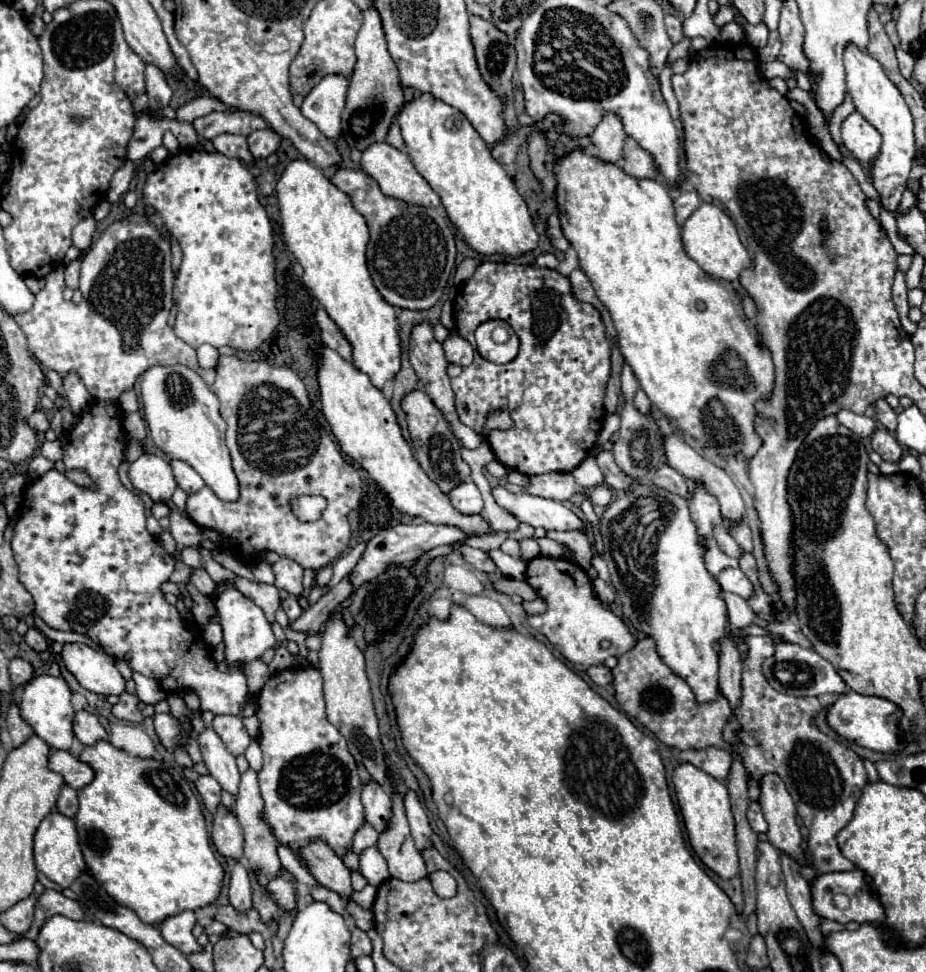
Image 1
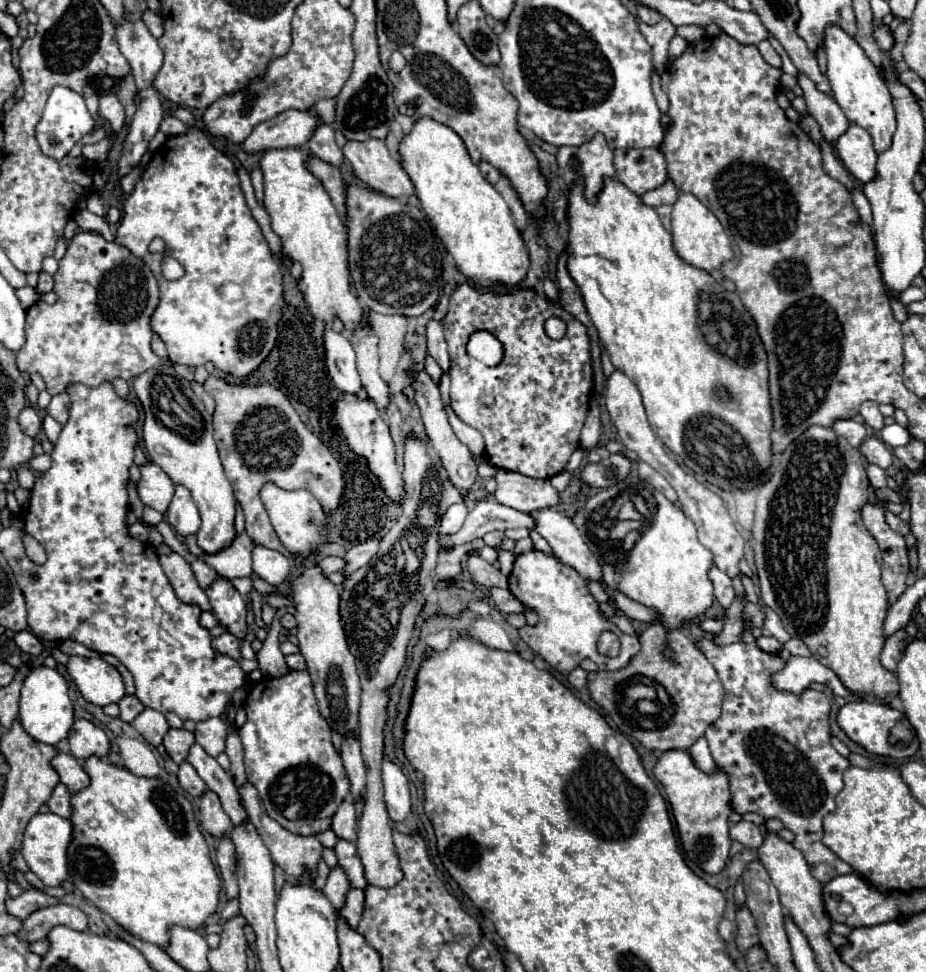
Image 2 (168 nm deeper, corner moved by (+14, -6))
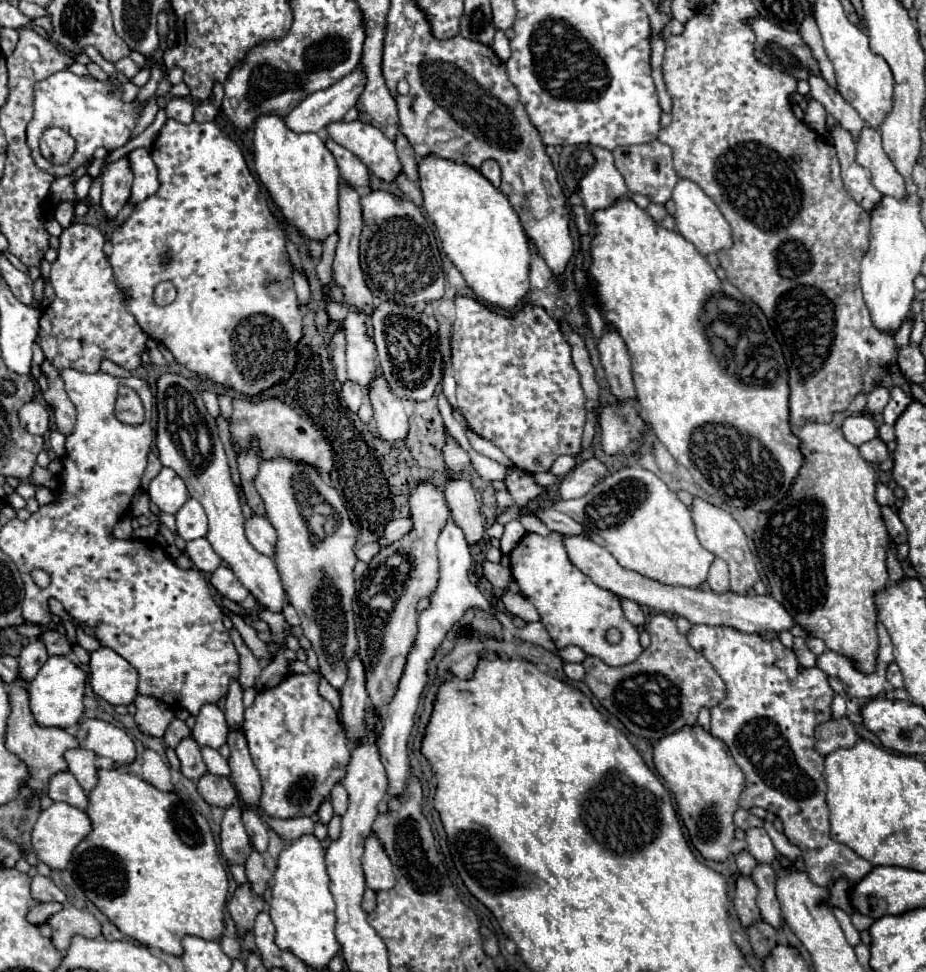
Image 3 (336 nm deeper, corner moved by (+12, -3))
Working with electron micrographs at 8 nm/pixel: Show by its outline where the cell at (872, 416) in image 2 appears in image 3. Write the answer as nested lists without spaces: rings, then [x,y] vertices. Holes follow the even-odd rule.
[[[877,386],[877,388],[873,388],[873,390],[869,392],[867,410],[869,410],[871,414],[877,414],[877,412],[881,412],[881,410],[885,408],[887,400],[889,400],[889,390],[883,388],[883,386]]]

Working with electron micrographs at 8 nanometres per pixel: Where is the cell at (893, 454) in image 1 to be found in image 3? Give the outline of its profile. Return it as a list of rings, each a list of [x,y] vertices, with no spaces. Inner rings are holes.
[[[873,438],[873,440],[865,442],[865,444],[861,444],[859,452],[871,464],[881,464],[883,460],[889,458],[889,450],[887,450],[887,446],[885,446],[885,442],[881,438]]]

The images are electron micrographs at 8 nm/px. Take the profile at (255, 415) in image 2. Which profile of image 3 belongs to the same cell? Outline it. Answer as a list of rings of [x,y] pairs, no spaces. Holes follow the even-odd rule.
[[[235,398],[233,400],[233,420],[231,420],[231,438],[241,444],[243,452],[237,456],[239,472],[241,472],[241,484],[243,484],[245,496],[247,496],[247,504],[257,514],[265,514],[263,502],[261,502],[257,490],[253,488],[253,478],[255,478],[257,466],[263,458],[287,456],[291,460],[307,462],[307,464],[319,468],[319,472],[323,472],[323,474],[329,474],[333,468],[333,452],[331,452],[327,438],[309,420],[303,420],[295,410],[291,410],[285,402],[281,402],[277,398],[263,400],[257,404],[253,404],[249,400]],[[253,436],[257,436],[261,442],[261,454],[255,454],[251,450],[251,438]]]

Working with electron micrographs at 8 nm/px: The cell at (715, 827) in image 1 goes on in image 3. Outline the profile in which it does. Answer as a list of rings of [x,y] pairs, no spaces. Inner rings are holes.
[[[683,726],[675,734],[667,734],[653,745],[656,772],[673,792],[679,816],[691,836],[693,846],[707,860],[727,860],[729,844],[735,836],[733,814],[745,788],[745,774],[731,758],[723,740],[715,738],[703,726]]]

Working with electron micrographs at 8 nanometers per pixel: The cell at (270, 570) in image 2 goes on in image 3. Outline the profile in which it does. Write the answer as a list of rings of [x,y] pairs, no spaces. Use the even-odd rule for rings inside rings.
[[[253,512],[245,520],[245,536],[253,544],[253,548],[259,550],[261,554],[265,554],[265,556],[275,554],[277,534],[275,534],[275,528],[271,526],[271,522],[267,522],[265,516],[259,516],[259,514]]]

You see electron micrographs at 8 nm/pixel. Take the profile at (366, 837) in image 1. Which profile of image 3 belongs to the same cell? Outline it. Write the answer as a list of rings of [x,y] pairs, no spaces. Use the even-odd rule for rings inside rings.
[[[337,782],[333,786],[333,790],[331,790],[331,804],[335,808],[335,814],[343,816],[347,812],[347,792],[345,792],[345,788],[343,788],[341,782]]]

